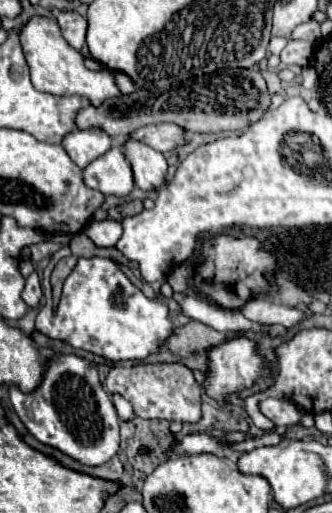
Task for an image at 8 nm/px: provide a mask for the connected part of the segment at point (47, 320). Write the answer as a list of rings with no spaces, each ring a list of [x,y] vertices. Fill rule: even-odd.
[[[69,247],[59,249],[45,267],[45,277],[41,281],[45,305],[39,307],[35,329],[49,339],[65,341],[77,349],[91,351],[111,361],[139,361],[151,353],[157,353],[175,331],[169,307],[161,299],[145,297],[143,291],[137,289],[111,259],[77,259],[75,269],[63,283],[63,293],[55,309],[49,277],[55,263],[67,255],[71,255]]]

